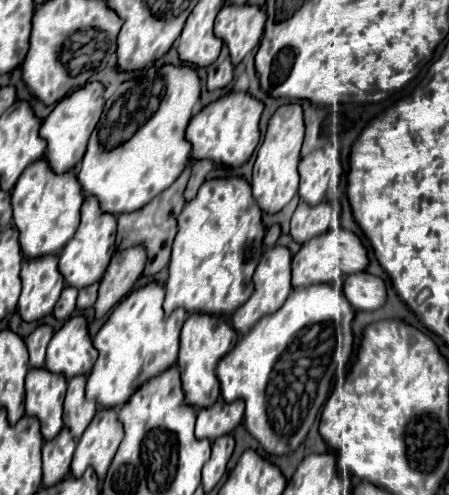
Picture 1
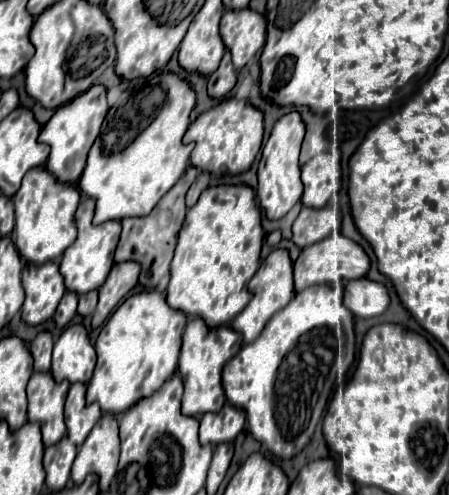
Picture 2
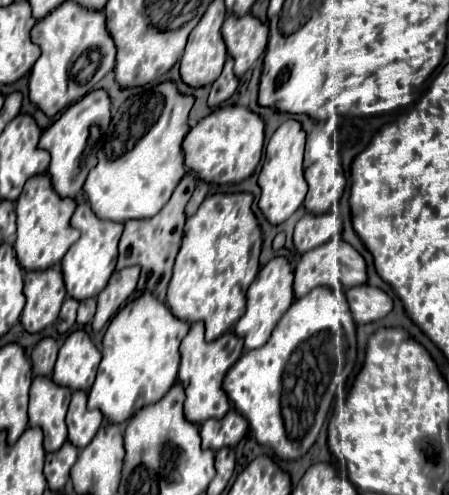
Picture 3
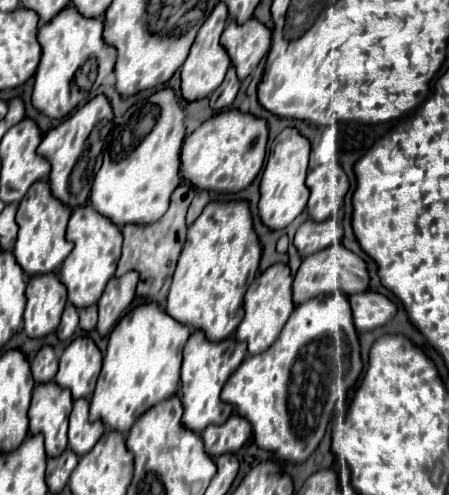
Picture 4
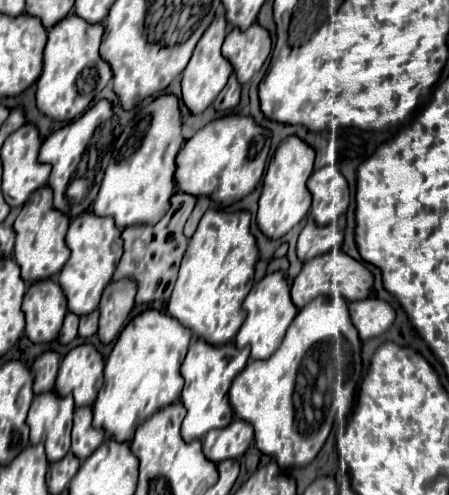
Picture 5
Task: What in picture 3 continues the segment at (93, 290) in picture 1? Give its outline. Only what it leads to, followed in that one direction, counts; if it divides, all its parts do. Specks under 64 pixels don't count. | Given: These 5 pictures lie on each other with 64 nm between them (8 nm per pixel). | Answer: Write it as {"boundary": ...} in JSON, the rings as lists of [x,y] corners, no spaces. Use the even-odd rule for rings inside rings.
{"boundary":[[[88,298],[84,302],[80,302],[78,308],[78,324],[86,326],[88,322],[92,322],[92,316],[96,314],[96,298]]]}

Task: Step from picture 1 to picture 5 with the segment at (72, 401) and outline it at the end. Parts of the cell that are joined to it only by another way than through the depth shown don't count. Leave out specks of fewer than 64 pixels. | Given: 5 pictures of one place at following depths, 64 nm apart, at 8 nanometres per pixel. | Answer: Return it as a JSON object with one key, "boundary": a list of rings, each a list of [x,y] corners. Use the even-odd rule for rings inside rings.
{"boundary":[[[92,408],[74,410],[74,428],[72,428],[72,454],[84,462],[102,442],[106,440],[104,430],[92,426]]]}

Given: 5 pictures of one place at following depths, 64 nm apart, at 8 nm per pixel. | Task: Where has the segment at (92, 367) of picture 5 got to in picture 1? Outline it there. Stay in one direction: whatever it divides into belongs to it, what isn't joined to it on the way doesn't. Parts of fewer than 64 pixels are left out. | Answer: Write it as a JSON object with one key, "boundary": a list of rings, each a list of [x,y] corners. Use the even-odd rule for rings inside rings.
{"boundary":[[[74,316],[52,336],[46,354],[46,368],[66,378],[88,376],[96,356],[98,352],[92,346],[86,318]]]}

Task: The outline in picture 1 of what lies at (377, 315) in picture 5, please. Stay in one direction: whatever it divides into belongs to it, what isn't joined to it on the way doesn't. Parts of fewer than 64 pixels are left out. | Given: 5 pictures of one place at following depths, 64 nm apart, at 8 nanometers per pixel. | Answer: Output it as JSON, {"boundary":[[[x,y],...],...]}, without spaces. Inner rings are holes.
{"boundary":[[[358,272],[344,280],[344,296],[356,312],[374,312],[386,302],[386,286],[378,276]]]}

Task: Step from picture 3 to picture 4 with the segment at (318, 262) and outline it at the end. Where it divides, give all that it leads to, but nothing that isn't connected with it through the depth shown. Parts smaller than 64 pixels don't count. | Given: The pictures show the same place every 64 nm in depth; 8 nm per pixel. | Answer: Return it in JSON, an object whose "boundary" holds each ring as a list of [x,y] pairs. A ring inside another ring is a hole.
{"boundary":[[[332,244],[302,260],[302,264],[294,276],[292,296],[294,296],[294,304],[302,304],[310,298],[316,298],[320,294],[332,294],[332,292],[344,292],[346,296],[352,296],[352,294],[366,292],[368,282],[370,282],[370,276],[368,276],[364,260],[360,256],[356,256],[354,252],[346,250],[342,244]]]}

